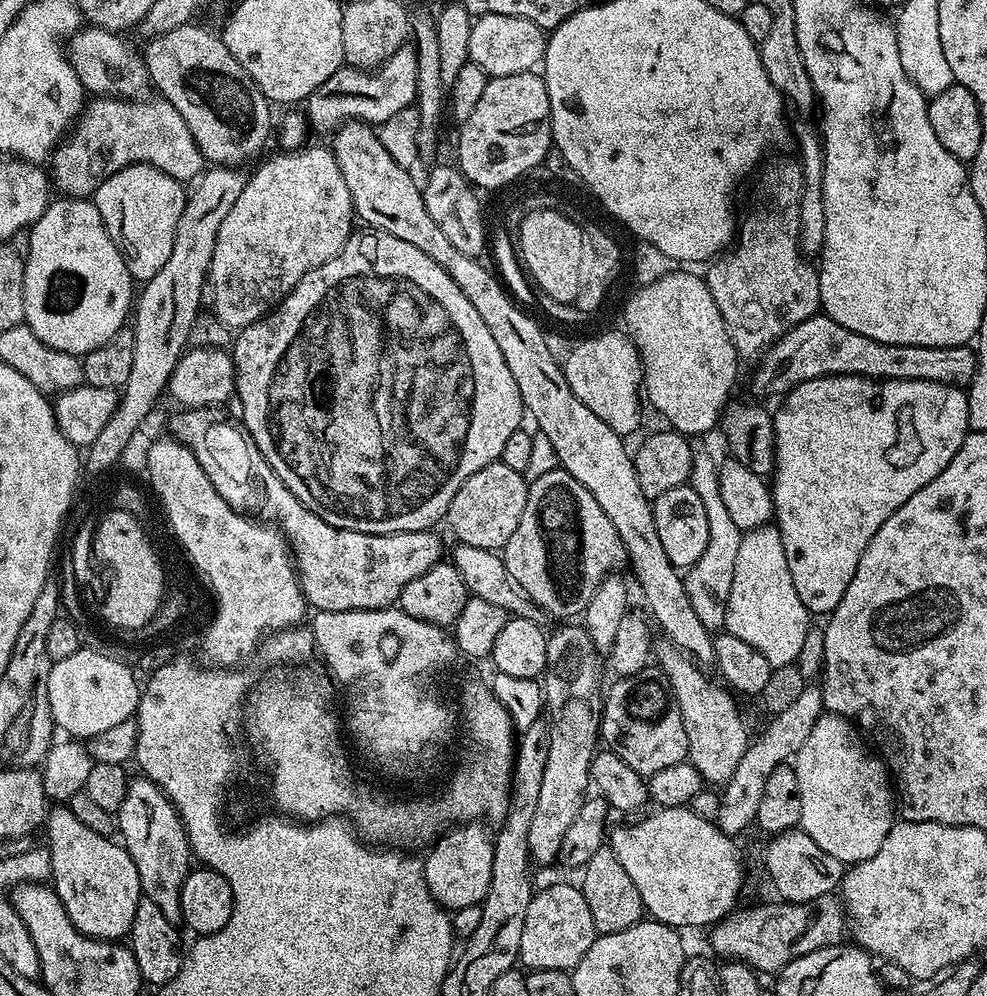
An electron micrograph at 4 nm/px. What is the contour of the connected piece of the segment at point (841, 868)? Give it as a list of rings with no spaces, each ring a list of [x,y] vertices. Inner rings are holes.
[[[794,827],[788,832],[775,833],[769,840],[772,841],[764,852],[764,868],[781,901],[801,904],[814,898],[833,895],[839,889],[846,866],[838,858],[826,854],[826,850],[822,850],[822,846],[818,846],[810,834]]]

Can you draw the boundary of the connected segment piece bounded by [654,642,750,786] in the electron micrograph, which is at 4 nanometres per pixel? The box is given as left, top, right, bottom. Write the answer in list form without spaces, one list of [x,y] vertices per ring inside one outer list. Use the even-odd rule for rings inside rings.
[[[667,642],[661,645],[661,648],[659,645],[655,649],[654,656],[664,672],[672,699],[676,701],[678,710],[682,714],[688,739],[687,763],[693,764],[698,770],[701,781],[712,786],[723,786],[728,783],[734,770],[738,770],[738,762],[742,762],[742,754],[746,754],[750,743],[748,728],[744,725],[739,710],[736,709],[737,697],[723,683],[715,679],[712,681],[704,673],[707,671],[687,652]]]

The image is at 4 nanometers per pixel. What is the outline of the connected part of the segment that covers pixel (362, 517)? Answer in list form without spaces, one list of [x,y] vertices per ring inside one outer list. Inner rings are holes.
[[[364,230],[361,236],[360,233],[353,234],[337,256],[303,276],[278,307],[258,322],[239,329],[231,341],[230,351],[236,367],[234,396],[237,401],[240,399],[243,427],[274,474],[282,478],[290,494],[294,494],[306,510],[318,514],[318,518],[330,522],[330,526],[371,536],[422,532],[436,526],[432,524],[439,520],[441,523],[447,517],[454,494],[458,494],[458,486],[462,486],[470,474],[478,474],[478,470],[499,461],[510,434],[521,431],[520,419],[526,416],[518,394],[518,382],[514,382],[514,374],[510,374],[510,366],[506,366],[498,342],[494,342],[490,330],[486,330],[486,322],[482,322],[478,310],[470,306],[470,298],[462,294],[454,278],[450,278],[434,258],[422,254],[418,246],[410,246],[410,242],[402,242],[402,238],[394,238],[394,234],[385,232]]]

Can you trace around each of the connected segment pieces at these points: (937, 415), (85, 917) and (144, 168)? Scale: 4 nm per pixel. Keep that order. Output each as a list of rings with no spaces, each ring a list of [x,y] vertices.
[[[819,376],[813,380],[803,380],[794,386],[779,401],[780,409],[775,409],[772,418],[772,429],[776,435],[776,462],[770,477],[772,490],[772,506],[774,509],[774,525],[781,534],[782,546],[785,547],[786,562],[789,563],[790,574],[793,575],[794,587],[798,592],[802,605],[809,614],[824,612],[831,614],[842,602],[842,594],[846,594],[846,586],[850,586],[850,578],[854,578],[854,570],[858,570],[858,562],[870,546],[870,538],[882,530],[882,522],[898,510],[926,482],[934,482],[946,466],[950,466],[950,458],[958,454],[958,446],[962,446],[970,431],[968,426],[968,394],[963,387],[955,384],[939,384],[925,380],[871,380],[868,376]]]
[[[67,806],[53,807],[47,813],[47,828],[46,847],[52,859],[50,880],[72,925],[87,936],[93,936],[95,940],[123,941],[132,931],[134,910],[138,910],[138,902],[142,898],[138,882],[138,869],[134,866],[128,851],[123,846],[116,845],[115,848],[109,837],[90,830],[90,826],[82,826],[82,822],[78,822],[78,818],[74,818],[74,814]]]
[[[127,164],[96,187],[94,193],[96,209],[98,214],[102,214],[102,222],[114,246],[122,254],[126,270],[132,275],[133,281],[143,282],[154,278],[154,274],[158,274],[158,270],[166,266],[170,253],[174,250],[174,234],[178,230],[178,218],[182,218],[185,199],[185,185],[170,178],[170,174],[158,170],[152,164]]]

